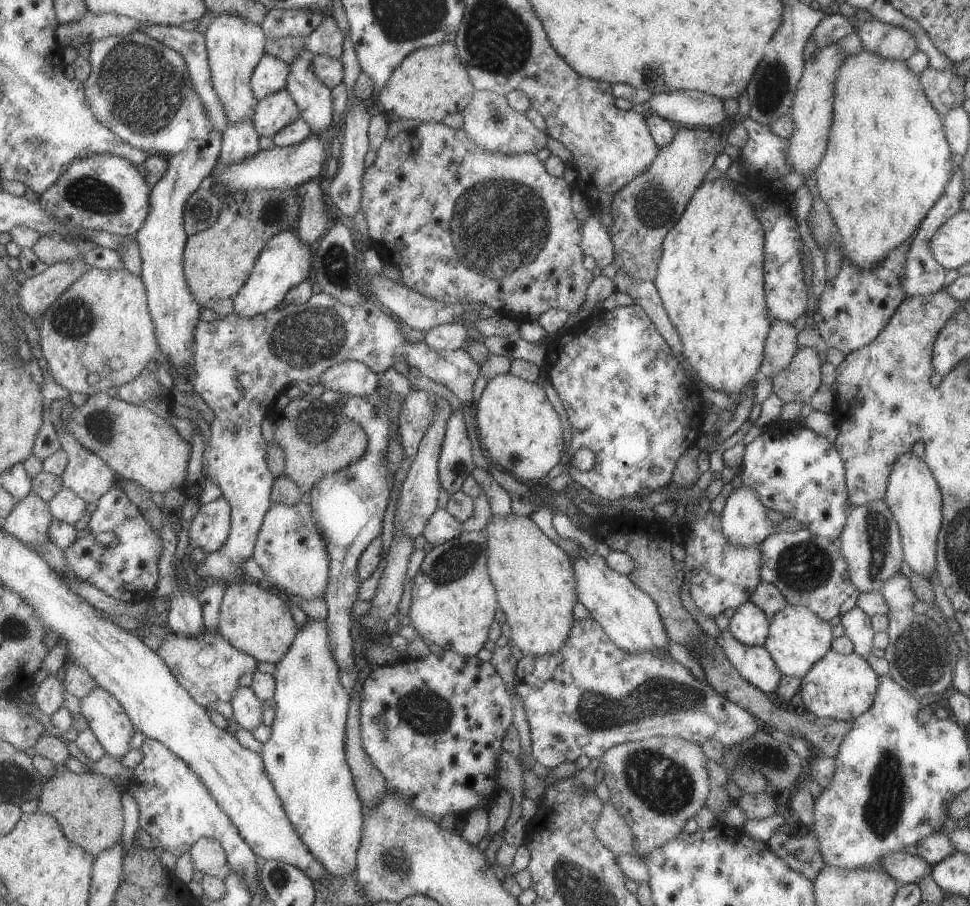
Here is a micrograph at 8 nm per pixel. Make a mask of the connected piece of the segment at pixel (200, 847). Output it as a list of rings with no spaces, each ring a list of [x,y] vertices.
[[[203,837],[190,850],[196,870],[203,875],[211,875],[226,880],[232,872],[228,854],[219,840]]]

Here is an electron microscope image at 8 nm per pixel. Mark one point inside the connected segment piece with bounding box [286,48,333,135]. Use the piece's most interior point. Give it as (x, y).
(313, 98)

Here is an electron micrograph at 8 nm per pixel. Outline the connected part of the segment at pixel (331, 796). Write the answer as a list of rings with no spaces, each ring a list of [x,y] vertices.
[[[307,618],[295,633],[289,652],[275,667],[274,699],[278,702],[278,716],[271,727],[271,738],[261,751],[267,772],[283,799],[294,829],[311,854],[326,868],[329,876],[346,877],[355,872],[356,852],[363,826],[363,808],[354,787],[350,767],[346,763],[345,718],[349,696],[340,682],[338,664],[332,657],[325,619]]]

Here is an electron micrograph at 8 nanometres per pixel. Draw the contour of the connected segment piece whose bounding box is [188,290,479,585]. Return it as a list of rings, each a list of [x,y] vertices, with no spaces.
[[[316,290],[303,304],[296,305],[283,302],[277,308],[253,318],[239,316],[237,313],[220,317],[216,321],[199,321],[196,329],[194,345],[194,364],[190,367],[189,381],[206,404],[211,408],[214,420],[208,427],[205,466],[208,479],[219,484],[223,495],[232,506],[232,527],[226,545],[217,552],[208,554],[195,571],[201,578],[219,580],[225,585],[237,580],[246,579],[241,572],[241,564],[253,557],[259,531],[273,503],[272,490],[276,477],[271,472],[268,461],[269,443],[263,436],[263,420],[271,410],[275,410],[276,402],[281,394],[287,394],[291,386],[297,382],[305,382],[313,386],[319,377],[333,365],[343,361],[359,361],[368,366],[376,375],[383,373],[398,360],[405,360],[407,366],[417,368],[420,375],[443,384],[462,404],[468,404],[472,398],[471,388],[475,378],[479,376],[479,366],[463,350],[433,350],[424,340],[412,342],[401,333],[395,317],[386,312],[372,298],[349,306],[340,303],[335,297]]]

